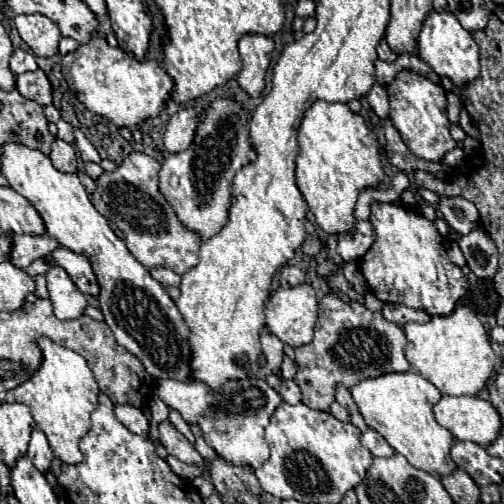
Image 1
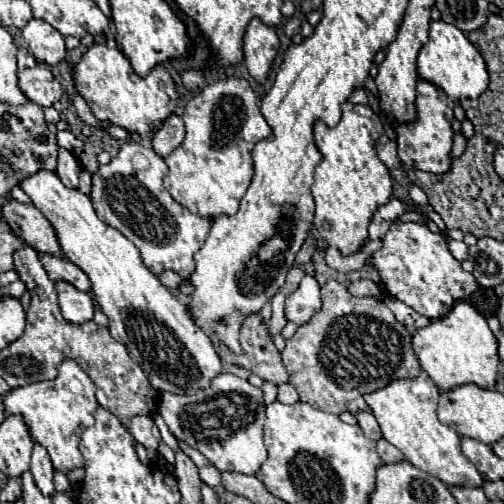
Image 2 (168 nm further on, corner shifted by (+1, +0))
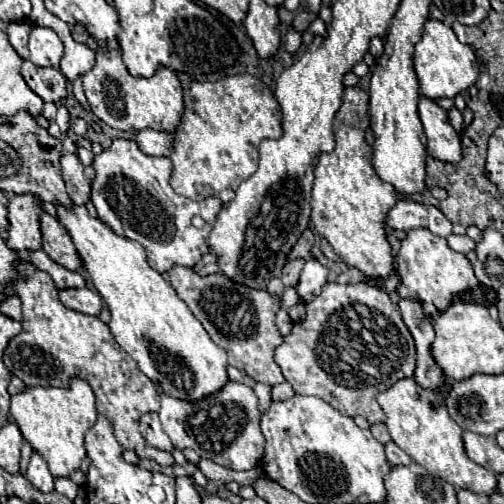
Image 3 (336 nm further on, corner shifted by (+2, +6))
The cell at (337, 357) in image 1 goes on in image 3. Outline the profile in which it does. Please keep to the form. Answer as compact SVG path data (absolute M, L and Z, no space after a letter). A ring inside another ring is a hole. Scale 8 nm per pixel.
M359 281L355 285L327 283L323 291L307 303L307 315L295 323L291 333L275 349L275 363L281 367L285 381L297 395L313 395L335 407L341 415L365 417L371 425L385 423L387 417L377 403L377 393L389 389L393 383L405 377L413 377L415 371L415 343L407 331L397 305L377 285Z

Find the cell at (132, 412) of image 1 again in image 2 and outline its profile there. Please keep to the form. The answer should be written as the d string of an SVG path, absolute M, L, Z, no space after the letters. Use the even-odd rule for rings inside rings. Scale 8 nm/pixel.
M136 415L134 419L130 419L128 423L128 431L132 433L132 437L142 443L148 449L158 449L160 443L160 433L152 421L150 415Z

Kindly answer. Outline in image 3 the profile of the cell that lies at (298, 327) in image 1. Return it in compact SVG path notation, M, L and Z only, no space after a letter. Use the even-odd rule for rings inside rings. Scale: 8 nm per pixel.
M309 259L301 271L301 279L297 283L297 291L303 301L311 301L315 295L321 293L323 285L327 283L327 267L317 259Z

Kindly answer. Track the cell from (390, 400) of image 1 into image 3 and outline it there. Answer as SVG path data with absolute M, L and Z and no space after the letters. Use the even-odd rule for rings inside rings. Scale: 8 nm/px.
M401 379L387 391L377 395L379 405L387 415L387 429L391 439L419 465L423 465L429 473L439 475L455 489L469 489L481 495L497 493L497 477L493 471L473 463L463 447L461 427L449 417L443 399L431 391L421 389L415 379Z

